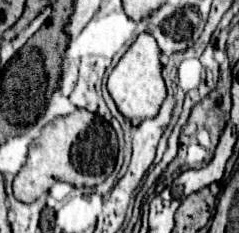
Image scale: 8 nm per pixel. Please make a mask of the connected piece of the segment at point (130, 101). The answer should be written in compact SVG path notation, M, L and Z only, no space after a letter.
M147 32L139 34L137 40L131 44L131 48L125 52L125 56L119 60L119 64L113 68L109 74L109 94L113 102L117 104L117 110L127 118L127 120L145 120L151 116L159 114L159 108L167 96L165 82L161 76L161 62L159 62L159 46L155 44L155 38Z

